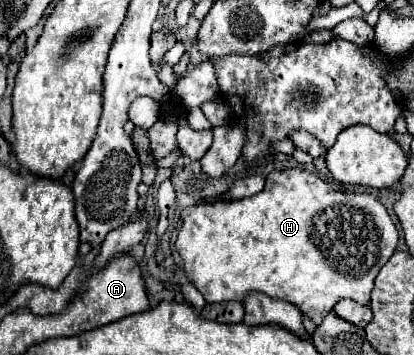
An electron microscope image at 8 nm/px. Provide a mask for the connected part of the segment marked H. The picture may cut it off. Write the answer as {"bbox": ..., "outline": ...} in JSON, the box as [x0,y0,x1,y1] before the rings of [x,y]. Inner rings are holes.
{"bbox":[176,166,398,326],"outline":[[[300,166],[270,172],[266,176],[264,190],[254,194],[254,196],[248,196],[248,198],[242,198],[242,200],[218,198],[214,202],[202,202],[202,204],[188,206],[188,208],[182,210],[182,220],[184,220],[184,224],[182,224],[182,230],[180,230],[178,238],[176,238],[176,250],[178,250],[178,254],[184,260],[184,272],[186,272],[188,280],[204,294],[204,300],[208,304],[224,302],[224,300],[238,300],[238,302],[242,302],[248,292],[260,290],[260,292],[266,292],[268,296],[274,296],[274,298],[280,298],[280,300],[286,300],[286,302],[298,306],[300,312],[304,312],[316,326],[324,320],[324,316],[336,306],[336,302],[340,298],[350,298],[354,302],[360,302],[360,304],[368,306],[370,304],[370,294],[374,290],[374,280],[376,280],[378,272],[390,260],[390,256],[394,254],[394,250],[398,246],[398,230],[396,230],[390,214],[386,212],[386,208],[370,192],[356,194],[356,192],[334,190],[322,178],[318,178],[316,174],[312,174],[312,172],[308,172],[308,170],[300,168]]]}

